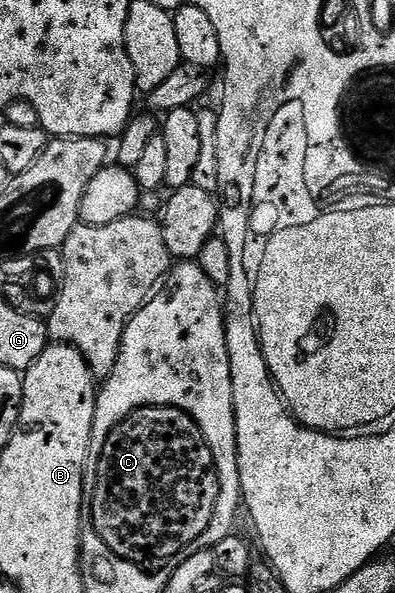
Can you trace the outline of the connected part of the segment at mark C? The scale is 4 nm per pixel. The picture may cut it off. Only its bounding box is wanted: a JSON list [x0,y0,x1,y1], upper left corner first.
[89,408,219,566]

